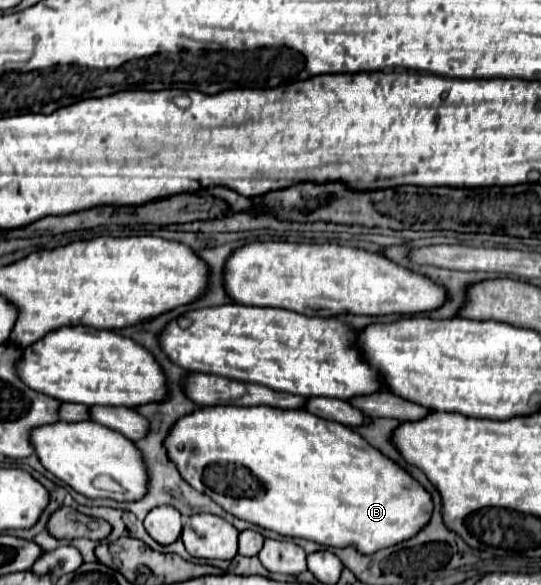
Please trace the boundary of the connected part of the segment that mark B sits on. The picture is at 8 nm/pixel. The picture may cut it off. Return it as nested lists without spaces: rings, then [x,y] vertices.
[[[205,406],[195,410],[193,414],[183,416],[169,432],[167,440],[165,440],[165,448],[171,456],[171,460],[175,460],[175,466],[179,468],[181,476],[199,492],[211,496],[223,510],[227,510],[229,514],[243,518],[255,526],[273,530],[281,536],[291,536],[291,538],[305,538],[305,540],[313,540],[321,546],[329,546],[329,548],[347,548],[353,546],[357,548],[357,552],[361,554],[373,554],[377,550],[389,548],[393,544],[399,544],[403,540],[411,540],[415,534],[419,534],[427,522],[431,520],[433,514],[433,500],[431,494],[409,474],[405,472],[397,462],[393,462],[391,458],[387,458],[385,454],[381,454],[377,448],[373,448],[359,432],[341,426],[339,422],[329,422],[325,418],[319,418],[307,410],[303,412],[279,412],[279,408],[235,408],[235,406]]]

